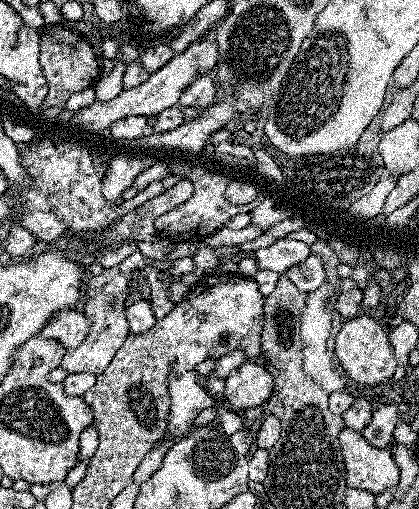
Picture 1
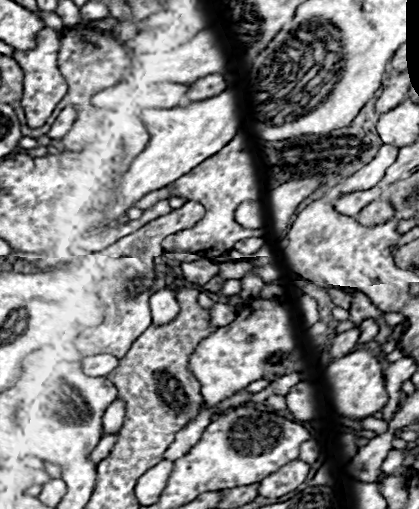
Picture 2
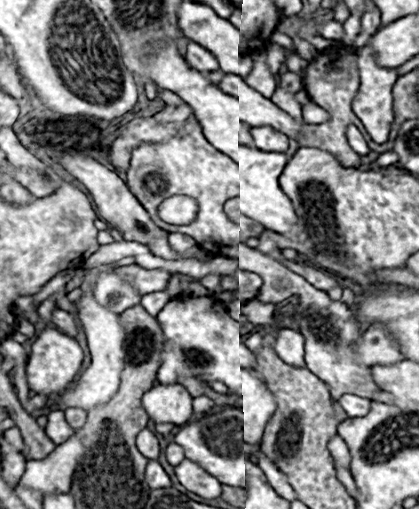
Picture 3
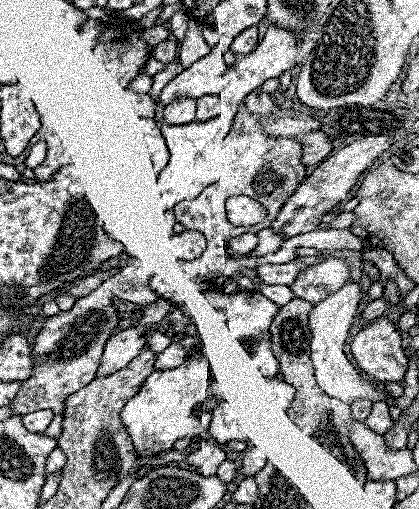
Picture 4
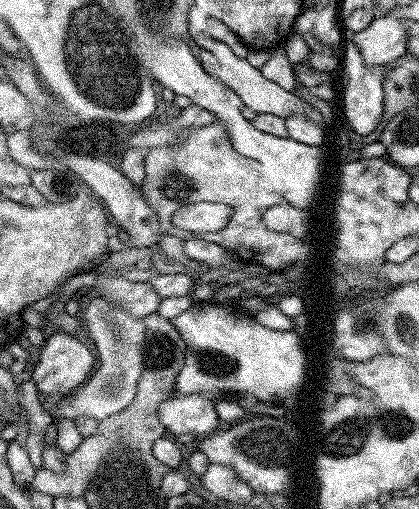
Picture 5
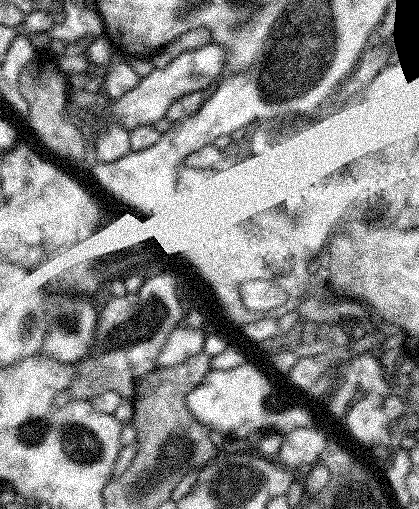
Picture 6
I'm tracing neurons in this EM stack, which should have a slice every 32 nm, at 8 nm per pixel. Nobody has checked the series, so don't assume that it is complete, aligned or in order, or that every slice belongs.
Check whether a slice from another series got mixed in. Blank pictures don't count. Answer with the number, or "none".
none

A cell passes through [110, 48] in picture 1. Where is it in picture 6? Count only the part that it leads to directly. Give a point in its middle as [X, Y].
[71, 65]

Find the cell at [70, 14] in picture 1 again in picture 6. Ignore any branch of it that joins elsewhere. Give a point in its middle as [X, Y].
[36, 23]

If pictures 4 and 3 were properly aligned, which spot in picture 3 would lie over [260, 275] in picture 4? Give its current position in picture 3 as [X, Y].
[169, 280]

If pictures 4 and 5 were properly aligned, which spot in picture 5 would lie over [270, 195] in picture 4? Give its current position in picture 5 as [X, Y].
[170, 201]

